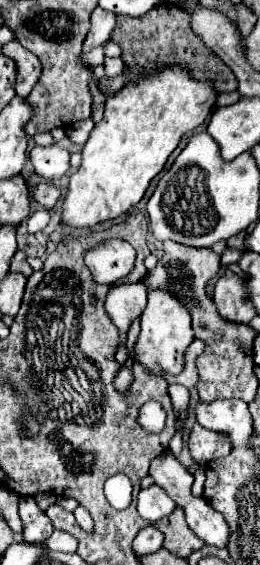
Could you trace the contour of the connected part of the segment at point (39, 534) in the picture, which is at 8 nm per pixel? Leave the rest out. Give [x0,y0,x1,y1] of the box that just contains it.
[20,498,54,542]

